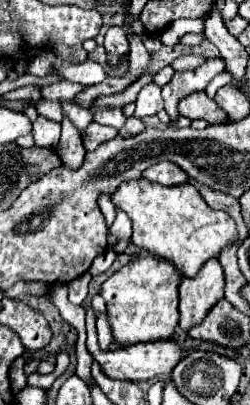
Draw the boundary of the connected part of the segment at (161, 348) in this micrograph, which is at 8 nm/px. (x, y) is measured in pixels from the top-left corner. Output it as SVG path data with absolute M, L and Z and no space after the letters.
M91 303L86 311L86 333L87 349L91 355L99 361L101 371L111 377L111 379L125 379L125 381L145 381L145 379L159 379L159 377L169 377L173 373L173 367L183 359L183 349L181 343L175 339L167 341L153 341L153 343L137 343L131 347L121 347L117 351L101 351L97 345L96 317Z

